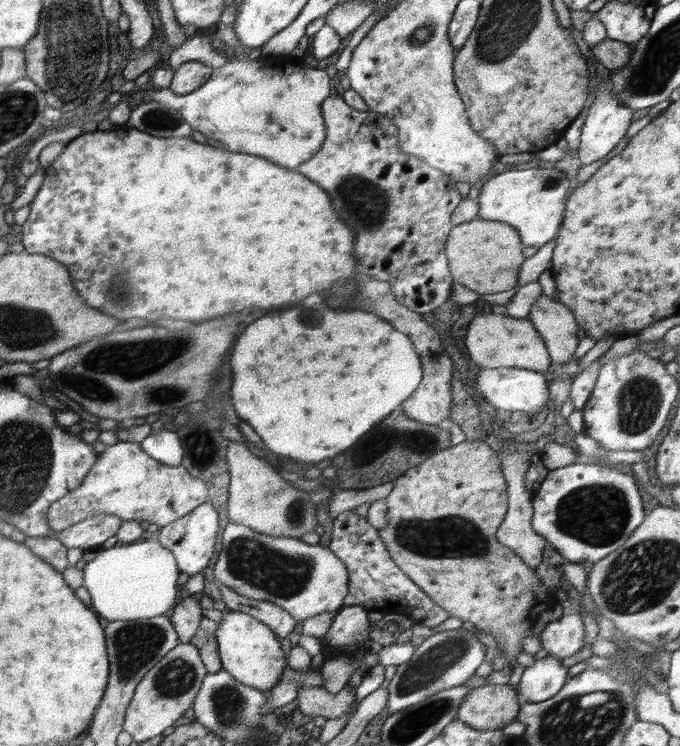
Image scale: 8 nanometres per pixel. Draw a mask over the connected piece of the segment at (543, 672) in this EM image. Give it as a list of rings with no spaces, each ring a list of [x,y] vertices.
[[[536,659],[532,666],[524,669],[516,691],[517,698],[521,704],[548,700],[558,694],[569,678],[568,668],[562,665],[560,659]]]

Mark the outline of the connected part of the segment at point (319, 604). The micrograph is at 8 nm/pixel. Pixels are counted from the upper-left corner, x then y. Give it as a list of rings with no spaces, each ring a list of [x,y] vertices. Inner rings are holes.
[[[230,520],[222,534],[222,550],[214,568],[214,578],[219,584],[230,586],[244,598],[264,600],[284,608],[284,611],[297,621],[340,608],[343,606],[349,587],[346,564],[320,543],[310,545],[296,538],[284,538],[284,536],[274,538],[243,525],[233,524]]]

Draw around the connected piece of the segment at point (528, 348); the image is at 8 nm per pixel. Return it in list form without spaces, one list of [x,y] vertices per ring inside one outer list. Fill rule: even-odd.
[[[496,313],[475,316],[467,327],[465,345],[470,358],[481,368],[522,368],[544,373],[552,363],[544,339],[538,334],[529,317],[513,318]]]

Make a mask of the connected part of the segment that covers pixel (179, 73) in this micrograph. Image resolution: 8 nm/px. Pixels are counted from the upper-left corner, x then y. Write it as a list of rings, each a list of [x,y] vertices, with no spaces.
[[[188,61],[173,72],[169,89],[177,95],[188,94],[202,86],[212,75],[213,68],[200,61]]]

